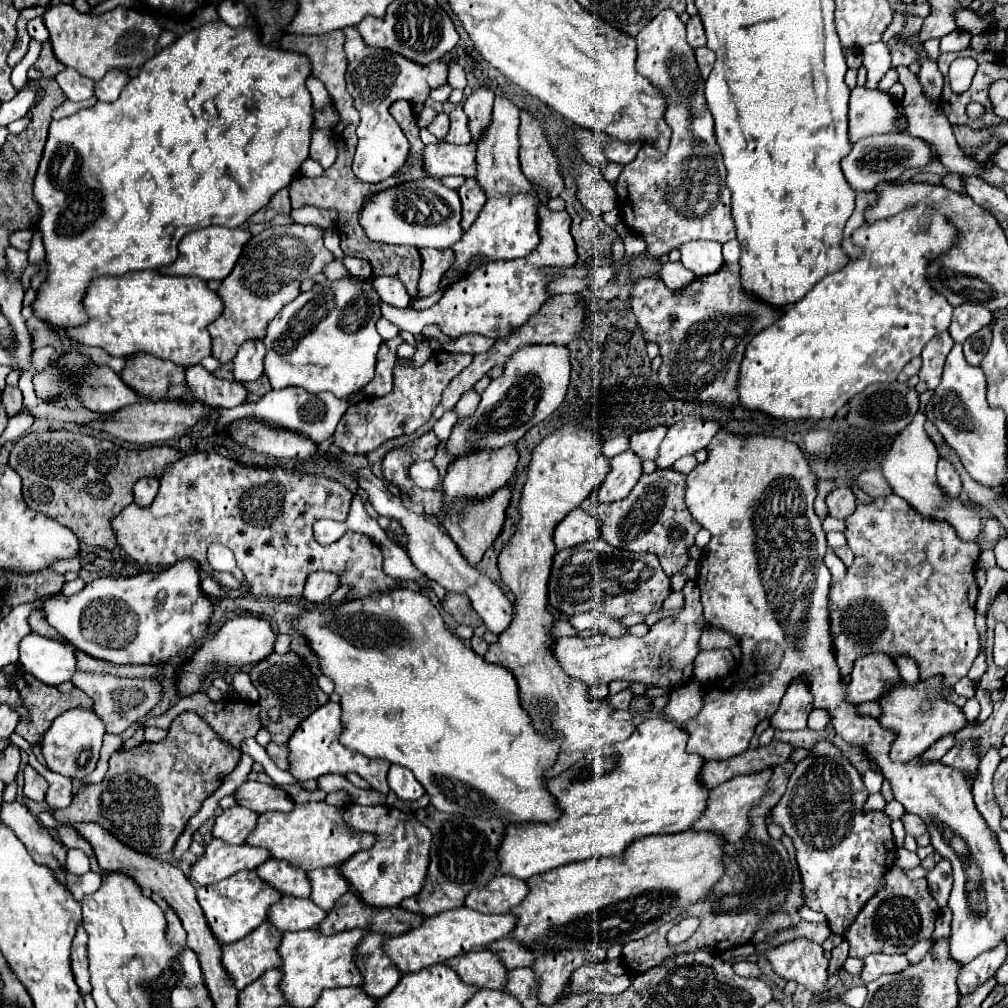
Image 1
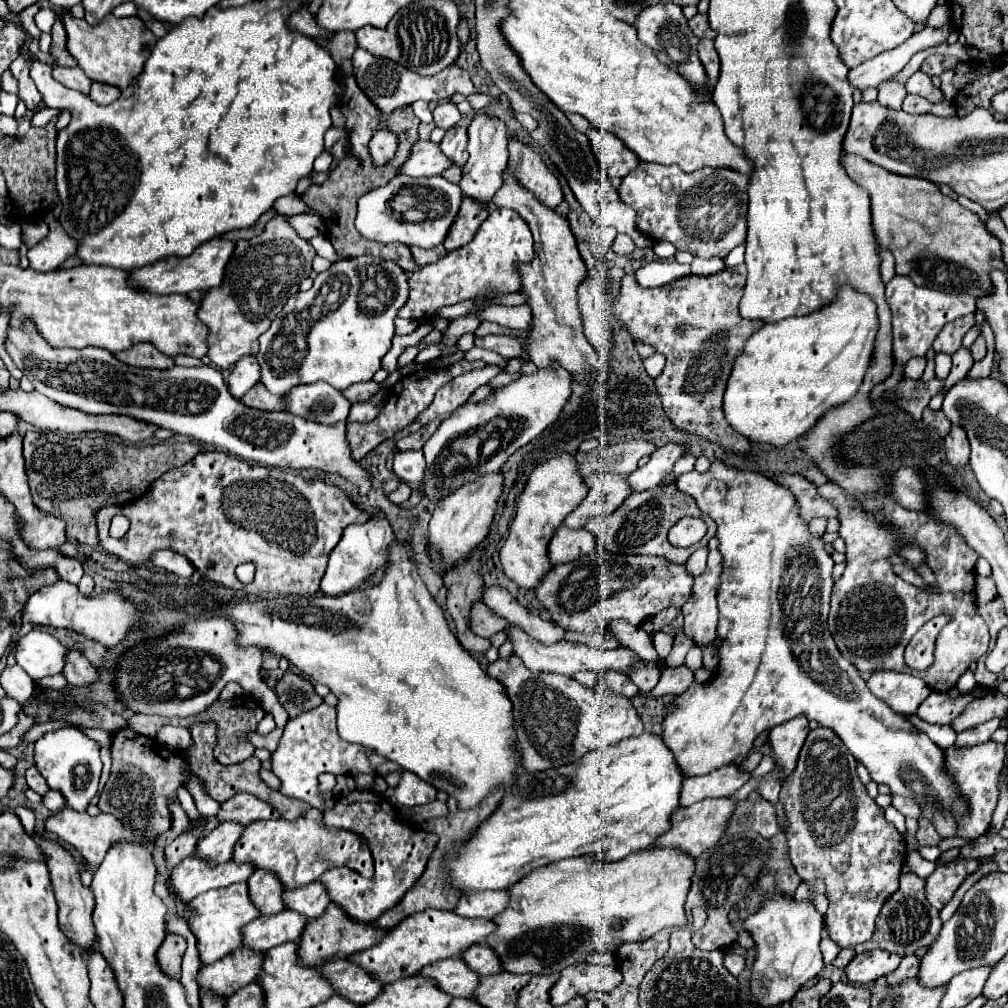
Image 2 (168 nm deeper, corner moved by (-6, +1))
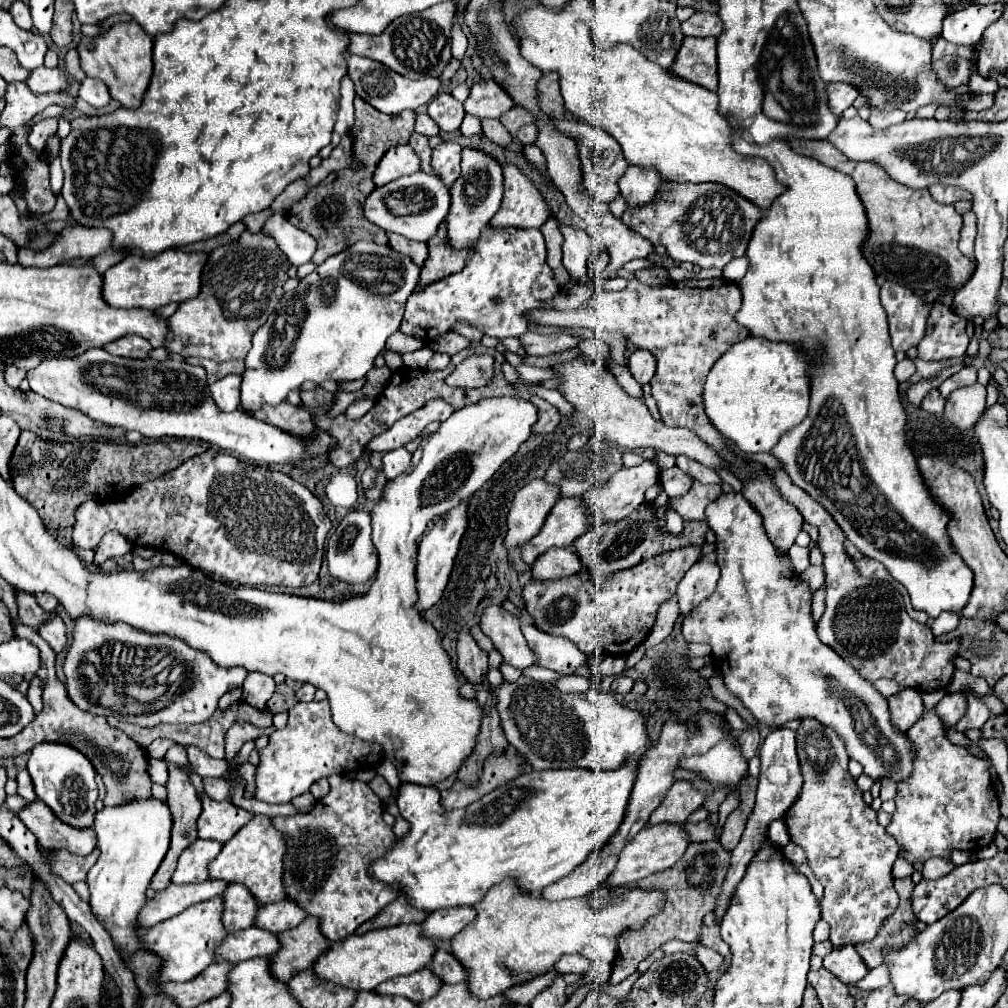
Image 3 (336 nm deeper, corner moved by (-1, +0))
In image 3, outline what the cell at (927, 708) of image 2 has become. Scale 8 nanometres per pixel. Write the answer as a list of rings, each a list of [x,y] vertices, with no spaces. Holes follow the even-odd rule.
[[[924,708],[918,722],[908,730],[910,740],[914,742],[916,760],[914,760],[914,776],[910,780],[904,780],[898,784],[898,798],[896,798],[896,812],[892,816],[892,822],[888,824],[886,832],[896,838],[900,848],[900,856],[904,856],[908,862],[922,860],[926,862],[932,856],[944,856],[948,858],[952,848],[964,848],[964,850],[978,850],[992,842],[996,824],[1000,820],[1000,808],[998,808],[998,796],[992,788],[990,780],[990,760],[978,758],[970,754],[966,748],[954,746],[942,728],[942,718],[934,708]]]

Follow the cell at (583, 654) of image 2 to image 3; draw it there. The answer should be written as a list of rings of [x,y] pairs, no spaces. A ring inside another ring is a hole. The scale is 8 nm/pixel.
[[[488,606],[480,618],[480,628],[508,664],[520,670],[536,666],[538,658],[530,652],[520,632],[520,620],[508,614],[502,606]]]

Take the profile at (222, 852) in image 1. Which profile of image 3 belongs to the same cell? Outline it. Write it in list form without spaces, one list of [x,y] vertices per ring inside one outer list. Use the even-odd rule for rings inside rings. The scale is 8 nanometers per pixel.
[[[206,880],[198,884],[168,884],[168,888],[156,892],[152,900],[148,900],[146,908],[142,908],[138,916],[140,928],[150,928],[162,920],[176,916],[192,904],[202,900],[210,900],[222,896],[228,888],[226,880]]]

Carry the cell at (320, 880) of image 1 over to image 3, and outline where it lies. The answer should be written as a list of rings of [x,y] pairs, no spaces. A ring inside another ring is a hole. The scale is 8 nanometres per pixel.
[[[280,900],[266,906],[260,906],[256,916],[256,926],[262,926],[274,934],[280,934],[288,928],[298,926],[306,918],[306,910],[300,908],[294,900]]]

